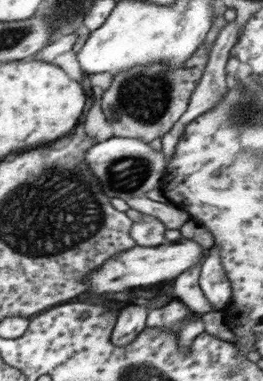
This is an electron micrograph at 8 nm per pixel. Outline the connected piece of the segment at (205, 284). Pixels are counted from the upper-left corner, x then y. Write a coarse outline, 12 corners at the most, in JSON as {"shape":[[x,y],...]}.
{"shape":[[208,249],[198,286],[213,311],[230,301],[217,249]]}

